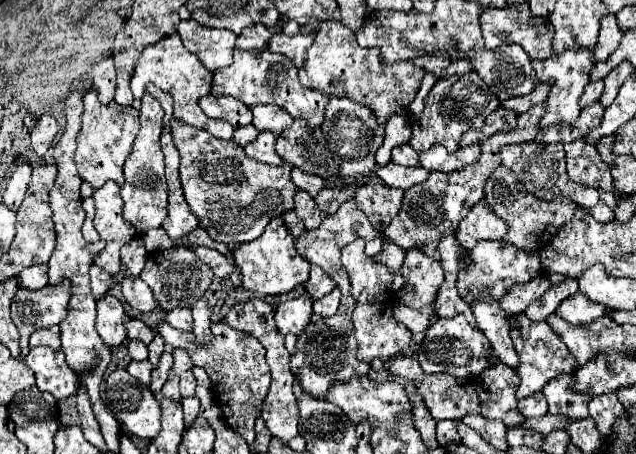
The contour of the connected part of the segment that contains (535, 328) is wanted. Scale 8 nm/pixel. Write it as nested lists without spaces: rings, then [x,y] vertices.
[[[514,315],[514,317],[510,317],[510,323],[512,323],[510,335],[512,335],[516,351],[520,355],[520,367],[516,369],[516,373],[520,377],[520,387],[516,393],[518,399],[524,399],[536,391],[542,391],[542,387],[548,381],[564,375],[564,373],[572,373],[578,367],[576,359],[572,359],[572,353],[568,351],[568,347],[562,343],[562,339],[556,339],[554,331],[548,329],[546,321],[532,323],[532,321],[524,319],[524,315]]]

